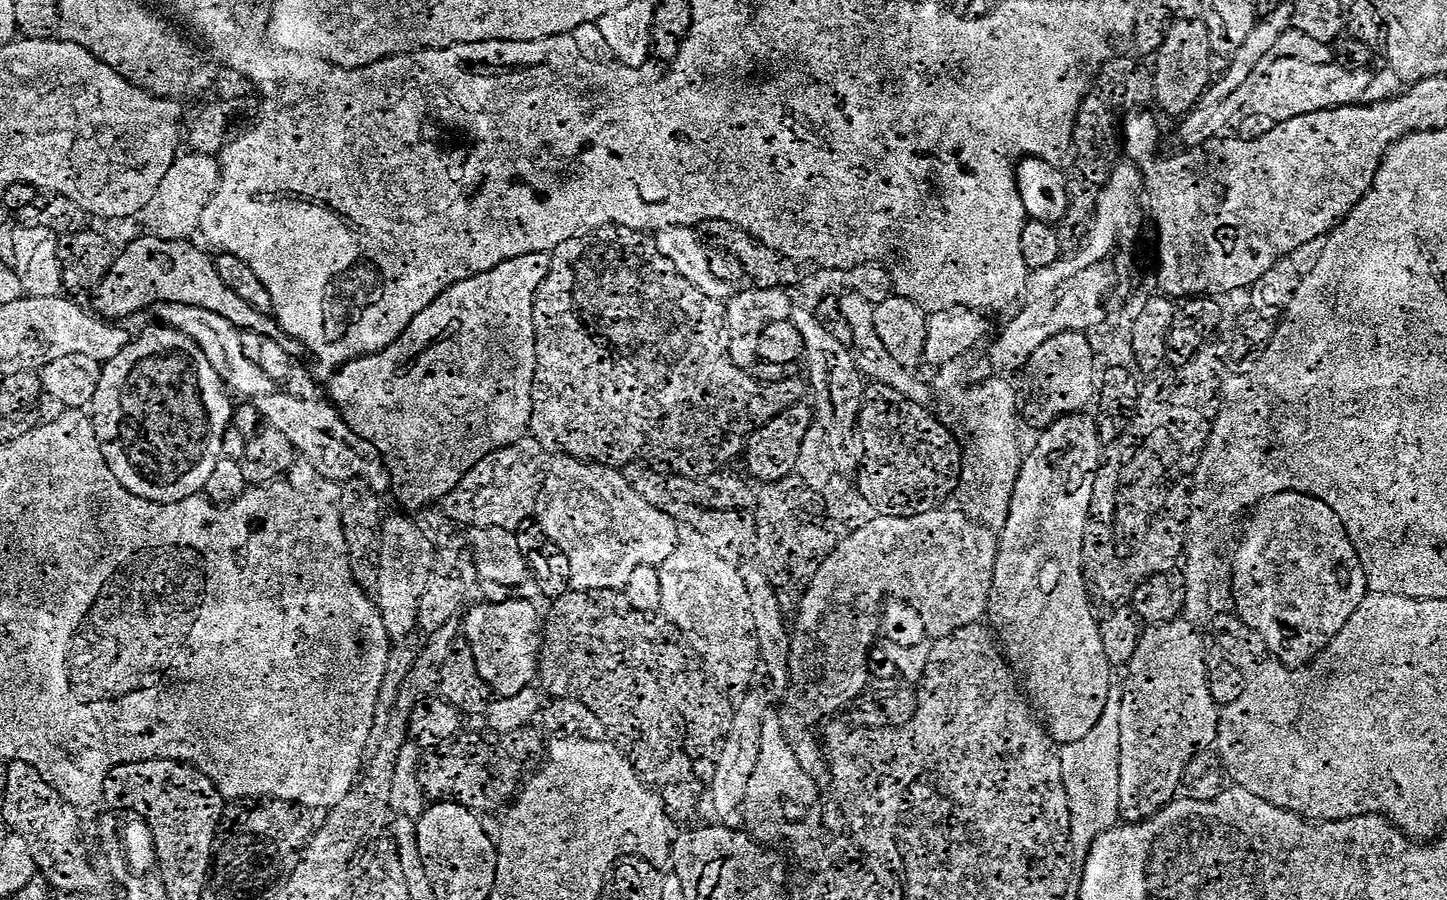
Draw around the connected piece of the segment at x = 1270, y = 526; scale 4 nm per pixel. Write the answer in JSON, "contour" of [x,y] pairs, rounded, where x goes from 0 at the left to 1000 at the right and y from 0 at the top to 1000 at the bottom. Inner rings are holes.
{"contour":[[[884,547],[876,553],[873,553],[872,558],[865,561],[859,569],[856,582],[853,587],[853,594],[856,597],[852,599],[850,608],[850,632],[851,634],[850,657],[851,656],[851,680],[854,683],[853,692],[862,699],[866,707],[870,708],[876,718],[876,728],[881,736],[881,739],[889,747],[899,747],[910,738],[914,731],[914,727],[916,727],[916,722],[919,722],[919,718],[922,718],[922,709],[925,709],[925,704],[927,704],[930,691],[933,691],[933,687],[938,678],[938,673],[941,673],[946,661],[945,648],[941,638],[941,629],[938,629],[938,616],[936,616],[934,604],[931,596],[928,593],[921,596],[921,587],[922,591],[922,574],[919,562],[916,562],[916,558],[914,558],[905,549],[900,549],[899,547]],[[867,573],[868,573],[868,604],[859,604],[857,599],[862,596],[862,587],[865,587]]]}

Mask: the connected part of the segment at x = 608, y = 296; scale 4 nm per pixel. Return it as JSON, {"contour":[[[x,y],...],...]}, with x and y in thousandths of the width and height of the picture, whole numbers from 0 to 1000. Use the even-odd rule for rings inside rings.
{"contour":[[[421,251],[413,253],[411,258],[394,264],[388,269],[381,281],[381,294],[379,308],[370,323],[369,336],[369,367],[370,368],[370,414],[368,426],[368,469],[367,483],[379,504],[386,504],[390,509],[402,511],[411,516],[417,516],[418,520],[430,521],[434,514],[445,512],[452,513],[453,507],[459,508],[466,502],[482,512],[487,522],[495,522],[505,517],[505,511],[515,501],[517,486],[522,477],[532,469],[544,453],[554,448],[556,443],[557,427],[553,422],[539,422],[537,427],[525,428],[515,410],[511,409],[504,398],[504,371],[503,370],[503,348],[498,334],[492,328],[474,313],[471,304],[463,291],[463,287],[457,287],[455,282],[453,266],[447,258]]]}

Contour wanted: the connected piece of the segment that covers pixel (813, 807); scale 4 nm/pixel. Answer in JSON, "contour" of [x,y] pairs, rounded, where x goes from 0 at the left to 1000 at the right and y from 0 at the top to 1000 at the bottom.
{"contour":[[[534,789],[527,798],[527,829],[524,833],[524,851],[518,860],[513,899],[513,919],[526,940],[535,943],[539,933],[543,933],[547,944],[552,938],[558,938],[567,924],[569,898],[567,894],[567,872],[557,856],[554,856],[547,832],[547,823],[542,819],[542,804]]]}

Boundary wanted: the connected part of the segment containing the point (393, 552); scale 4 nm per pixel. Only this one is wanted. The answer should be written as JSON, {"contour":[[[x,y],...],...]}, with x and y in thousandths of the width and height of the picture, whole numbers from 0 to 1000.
{"contour":[[[281,572],[268,573],[264,584],[263,637],[258,666],[264,682],[264,691],[269,706],[279,707],[286,687],[290,687],[290,669],[294,659],[301,613],[300,603]]]}

